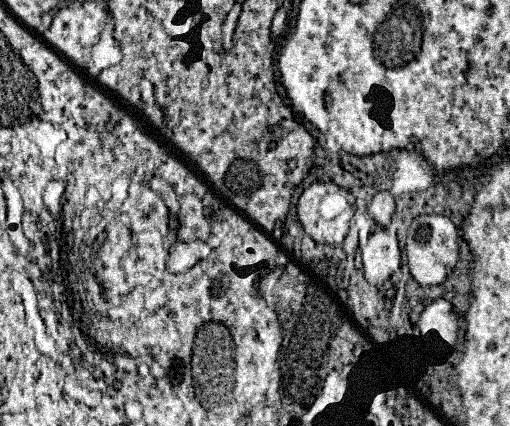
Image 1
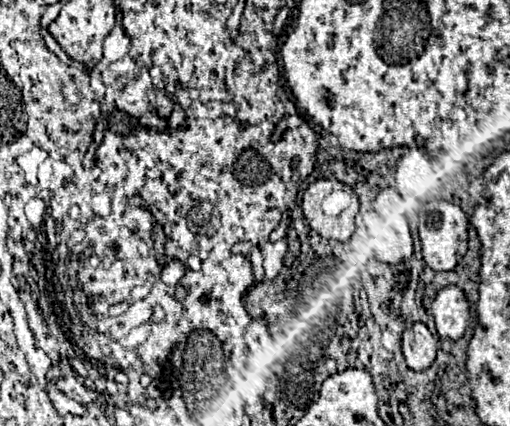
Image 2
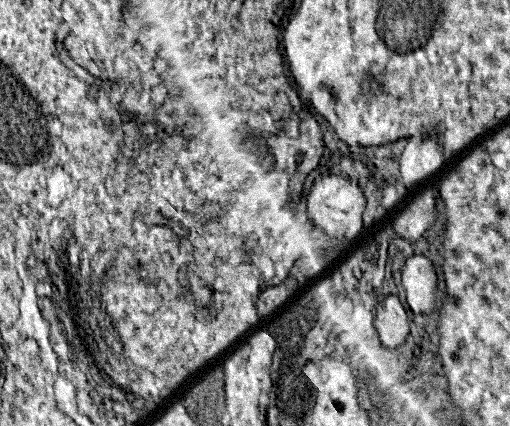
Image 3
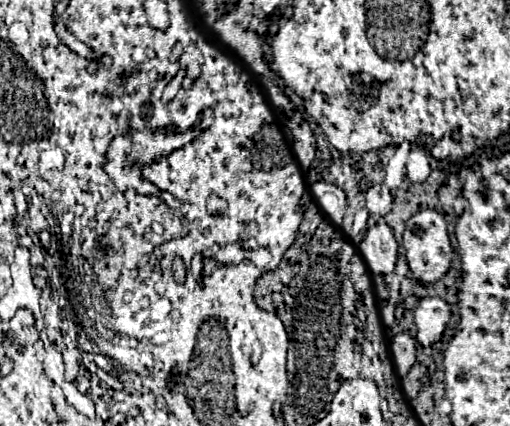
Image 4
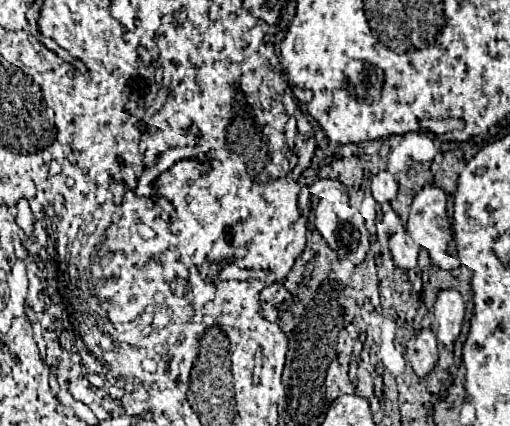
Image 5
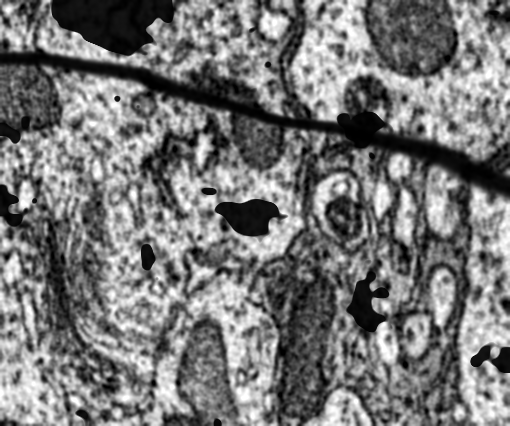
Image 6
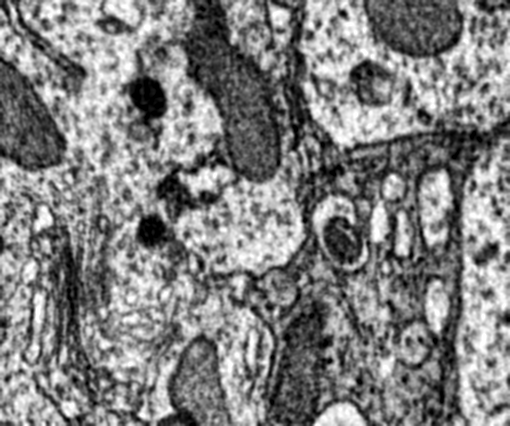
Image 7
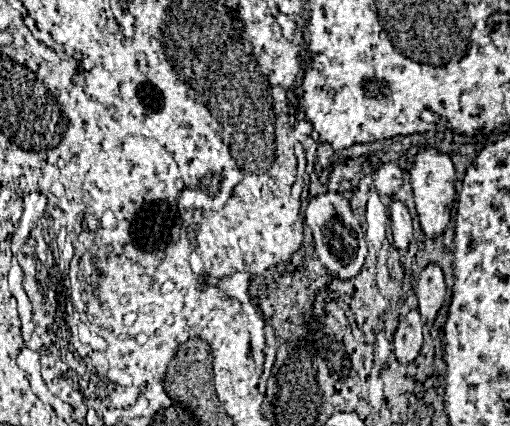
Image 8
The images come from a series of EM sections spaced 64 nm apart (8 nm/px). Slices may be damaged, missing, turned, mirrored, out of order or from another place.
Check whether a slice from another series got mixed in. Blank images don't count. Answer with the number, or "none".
none

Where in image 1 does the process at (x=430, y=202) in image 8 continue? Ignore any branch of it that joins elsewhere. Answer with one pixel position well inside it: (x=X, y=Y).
(x=432, y=244)

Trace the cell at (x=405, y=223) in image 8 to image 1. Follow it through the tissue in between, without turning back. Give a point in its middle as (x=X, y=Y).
(x=381, y=257)

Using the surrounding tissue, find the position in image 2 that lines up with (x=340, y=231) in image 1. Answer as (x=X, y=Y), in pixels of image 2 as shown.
(x=345, y=226)

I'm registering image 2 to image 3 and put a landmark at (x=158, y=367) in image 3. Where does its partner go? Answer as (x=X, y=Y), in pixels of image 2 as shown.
(x=130, y=340)

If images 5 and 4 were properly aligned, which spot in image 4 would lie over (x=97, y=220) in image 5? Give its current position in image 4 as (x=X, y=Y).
(x=100, y=211)

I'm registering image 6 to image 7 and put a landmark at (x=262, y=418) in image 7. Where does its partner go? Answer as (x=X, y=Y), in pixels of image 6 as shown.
(x=269, y=410)

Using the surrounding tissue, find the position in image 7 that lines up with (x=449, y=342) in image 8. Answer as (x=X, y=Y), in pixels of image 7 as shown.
(x=456, y=347)

